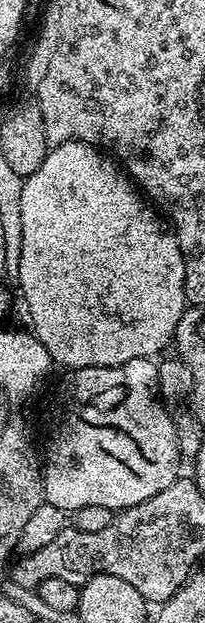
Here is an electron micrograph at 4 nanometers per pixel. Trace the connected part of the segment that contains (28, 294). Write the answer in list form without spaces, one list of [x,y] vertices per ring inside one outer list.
[[[68,142],[67,144],[59,144],[52,147],[49,153],[46,154],[43,164],[39,164],[37,171],[31,177],[24,179],[22,192],[22,252],[19,259],[19,276],[16,285],[21,288],[21,294],[25,297],[25,306],[29,309],[29,318],[33,321],[31,332],[41,341],[43,348],[47,348],[49,355],[53,357],[54,363],[59,367],[69,366],[70,371],[78,370],[79,368],[107,368],[108,366],[118,366],[119,364],[127,364],[127,360],[139,360],[140,358],[156,359],[162,353],[161,349],[165,345],[170,345],[173,342],[173,333],[177,330],[179,320],[183,316],[183,312],[187,308],[185,301],[185,261],[181,255],[181,249],[177,243],[176,233],[167,231],[161,227],[162,219],[159,217],[158,211],[143,197],[142,191],[123,173],[122,167],[118,165],[112,157],[106,156],[98,147],[88,146],[85,142]]]

